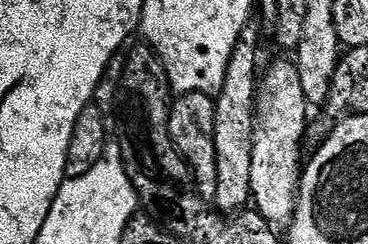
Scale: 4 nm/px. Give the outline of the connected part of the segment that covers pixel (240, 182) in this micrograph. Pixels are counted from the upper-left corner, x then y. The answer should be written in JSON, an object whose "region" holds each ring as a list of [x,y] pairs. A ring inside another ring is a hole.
{"region":[[[254,23],[244,27],[238,44],[227,65],[222,89],[216,95],[214,145],[215,161],[218,165],[218,181],[212,196],[215,208],[224,215],[243,210],[251,200],[250,167],[254,142],[255,102],[258,86],[258,49],[260,33]]]}

